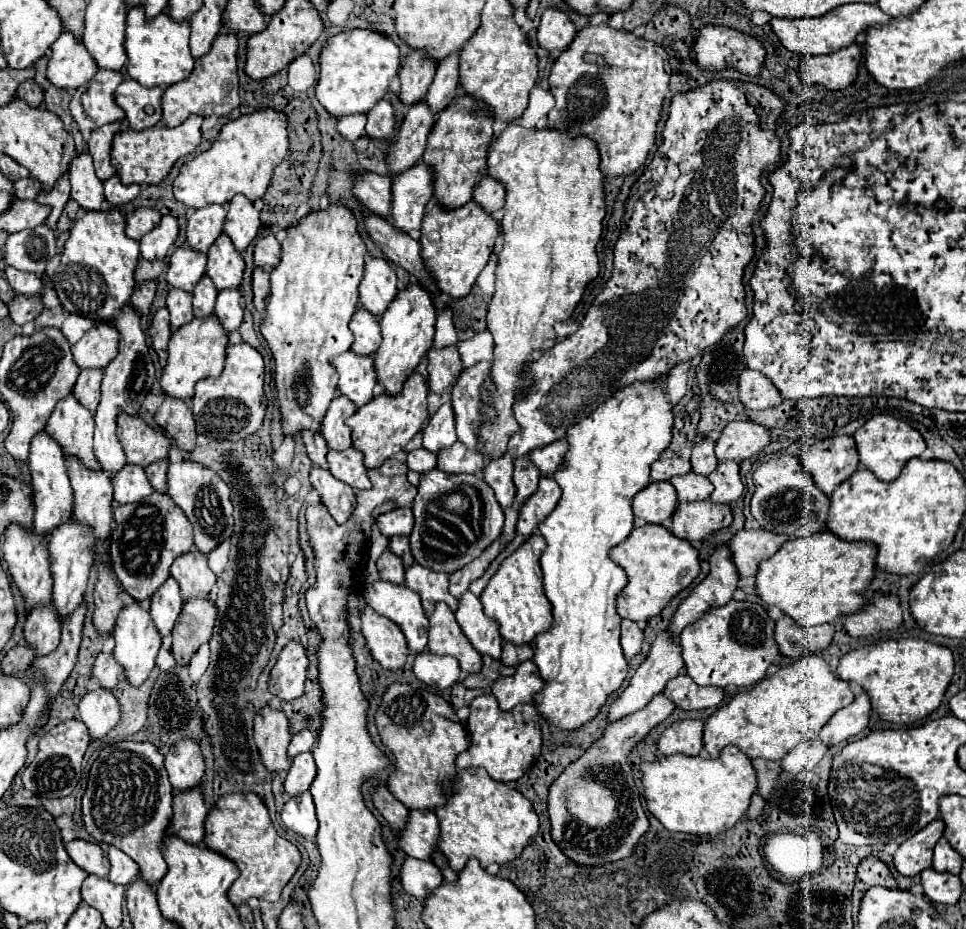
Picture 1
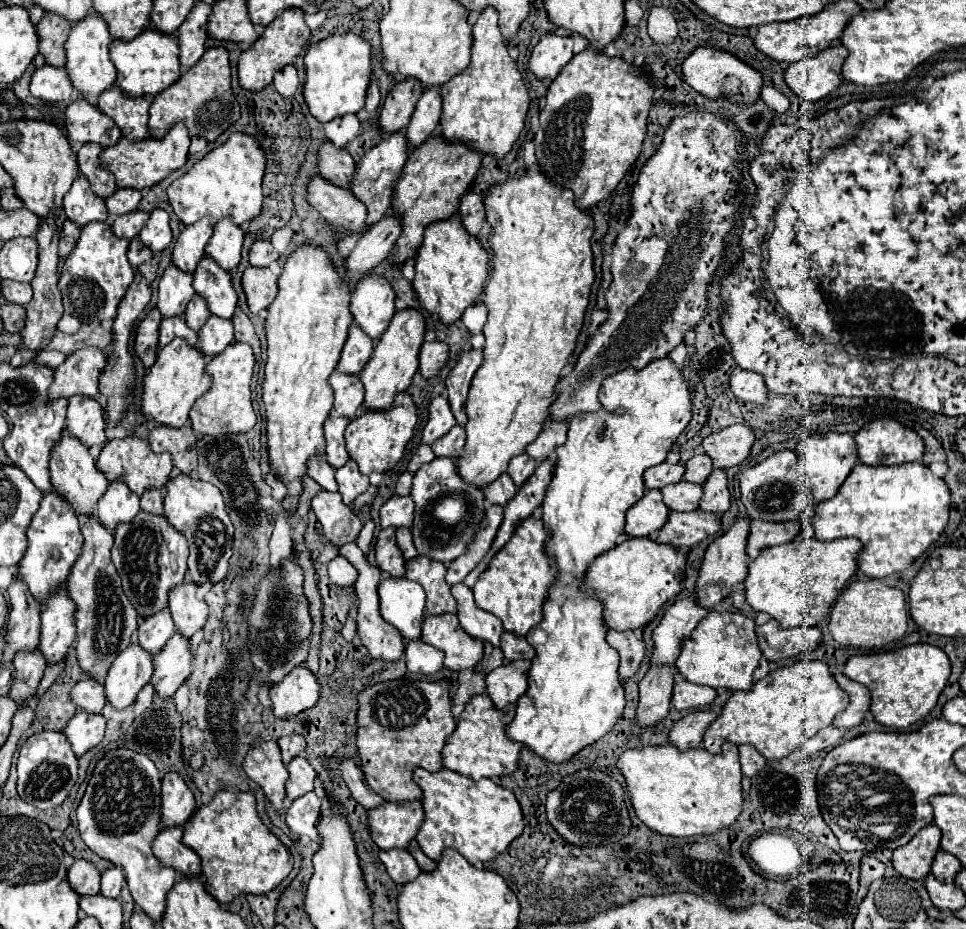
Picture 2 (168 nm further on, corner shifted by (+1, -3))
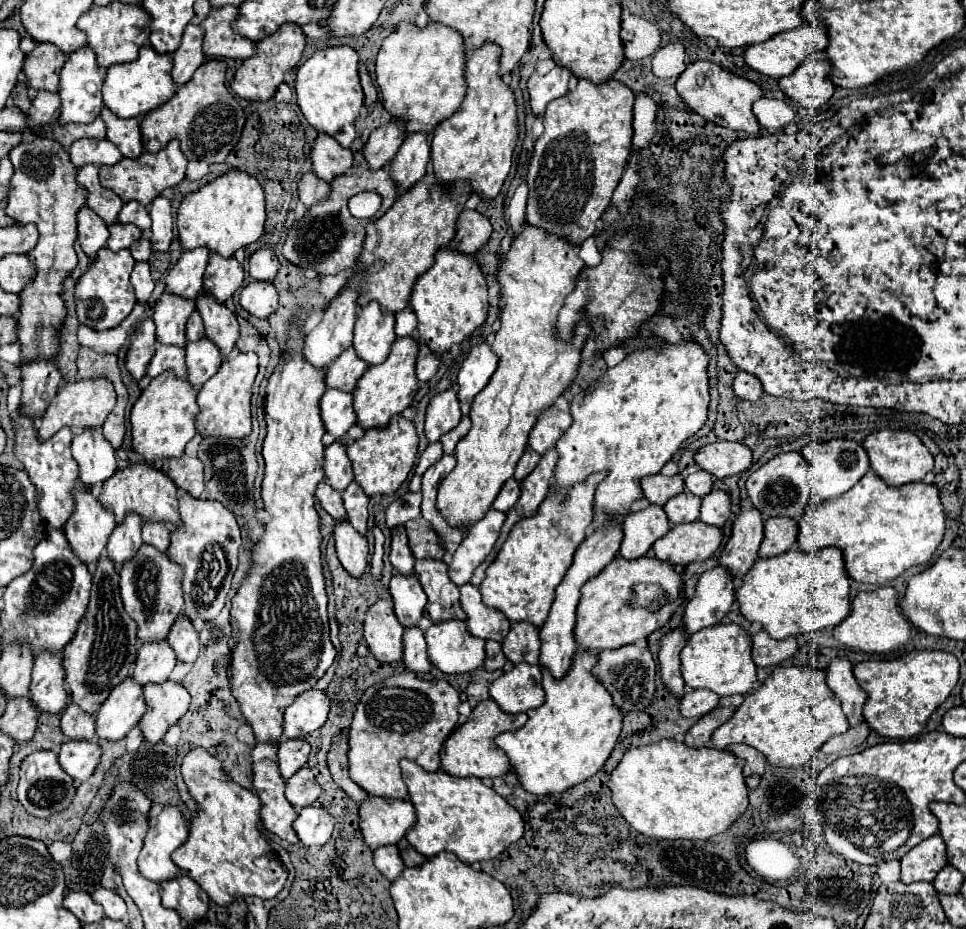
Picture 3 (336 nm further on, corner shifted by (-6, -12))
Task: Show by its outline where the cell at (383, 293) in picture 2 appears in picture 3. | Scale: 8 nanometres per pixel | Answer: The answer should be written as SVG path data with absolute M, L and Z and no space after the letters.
M377 302L367 304L359 310L355 322L353 348L357 356L369 366L381 364L387 360L391 344L395 342L395 316L383 314Z

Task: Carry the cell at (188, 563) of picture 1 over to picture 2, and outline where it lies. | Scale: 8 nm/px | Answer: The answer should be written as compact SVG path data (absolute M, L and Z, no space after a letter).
M192 579L182 581L170 589L170 613L178 631L186 637L192 637L198 629L204 627L208 619L208 603L198 599L198 585Z

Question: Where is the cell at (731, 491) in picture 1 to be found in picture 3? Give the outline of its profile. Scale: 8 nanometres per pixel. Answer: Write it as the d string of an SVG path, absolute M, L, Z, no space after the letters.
M713 490L711 494L703 496L701 516L699 516L701 522L721 528L725 524L725 520L729 518L729 514L731 514L731 510L729 510L729 494L727 492Z

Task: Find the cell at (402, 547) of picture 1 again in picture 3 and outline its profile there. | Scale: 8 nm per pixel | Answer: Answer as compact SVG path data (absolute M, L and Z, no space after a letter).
M421 516L413 518L411 522L405 524L405 530L409 536L409 548L417 560L423 560L423 558L441 560L445 556L447 550L441 544L439 534L431 526L431 522L427 522L425 518Z

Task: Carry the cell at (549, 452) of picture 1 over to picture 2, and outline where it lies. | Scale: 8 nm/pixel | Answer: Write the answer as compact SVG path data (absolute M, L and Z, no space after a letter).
M546 423L542 433L526 447L526 453L538 463L554 455L554 451L566 441L566 425L564 423Z

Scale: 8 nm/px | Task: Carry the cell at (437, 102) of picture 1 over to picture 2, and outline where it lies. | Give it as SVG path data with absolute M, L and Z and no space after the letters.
M436 85L432 89L426 89L418 99L416 111L406 129L410 147L418 147L420 143L424 143L426 137L430 137L436 131L436 127L440 125L440 115L442 115L442 95L440 87Z

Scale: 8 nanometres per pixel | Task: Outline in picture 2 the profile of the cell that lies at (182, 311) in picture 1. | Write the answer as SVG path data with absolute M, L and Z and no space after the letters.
M174 315L174 317L164 317L160 325L160 347L168 345L174 337L184 337L188 345L198 343L198 333L186 325L184 315Z

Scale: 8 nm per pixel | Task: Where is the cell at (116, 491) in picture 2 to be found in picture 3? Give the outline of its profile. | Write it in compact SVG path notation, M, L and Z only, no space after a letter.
M129 514L123 524L119 524L107 544L107 556L119 568L129 562L141 548L141 518Z

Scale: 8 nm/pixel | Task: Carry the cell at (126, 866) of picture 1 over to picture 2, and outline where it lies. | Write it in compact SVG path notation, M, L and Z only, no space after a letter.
M112 865L110 869L106 869L102 873L102 887L100 887L100 893L104 897L112 897L112 899L118 899L120 895L120 889L124 887L126 883L126 877L124 877L124 869L116 869L116 865Z

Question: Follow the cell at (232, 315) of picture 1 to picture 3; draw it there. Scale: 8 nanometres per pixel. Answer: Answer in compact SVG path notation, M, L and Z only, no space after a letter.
M201 338L199 342L187 342L185 350L185 366L187 366L187 382L199 390L221 366L219 350L207 342L207 338Z

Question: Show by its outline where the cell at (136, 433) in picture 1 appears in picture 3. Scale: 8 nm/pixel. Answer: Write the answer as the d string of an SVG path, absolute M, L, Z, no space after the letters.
M131 464L125 470L117 470L109 482L103 482L99 502L105 510L115 514L115 522L121 524L127 514L139 514L141 522L163 522L171 528L179 528L179 510L177 510L177 486L171 478L165 478L161 470L149 464Z

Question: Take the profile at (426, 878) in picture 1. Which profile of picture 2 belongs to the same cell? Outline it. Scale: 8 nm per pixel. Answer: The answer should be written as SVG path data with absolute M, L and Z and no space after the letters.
M390 849L390 851L380 851L380 861L384 863L388 875L398 883L398 885L406 885L410 881L414 881L422 869L418 867L418 863L414 861L414 857L408 851L402 849Z

